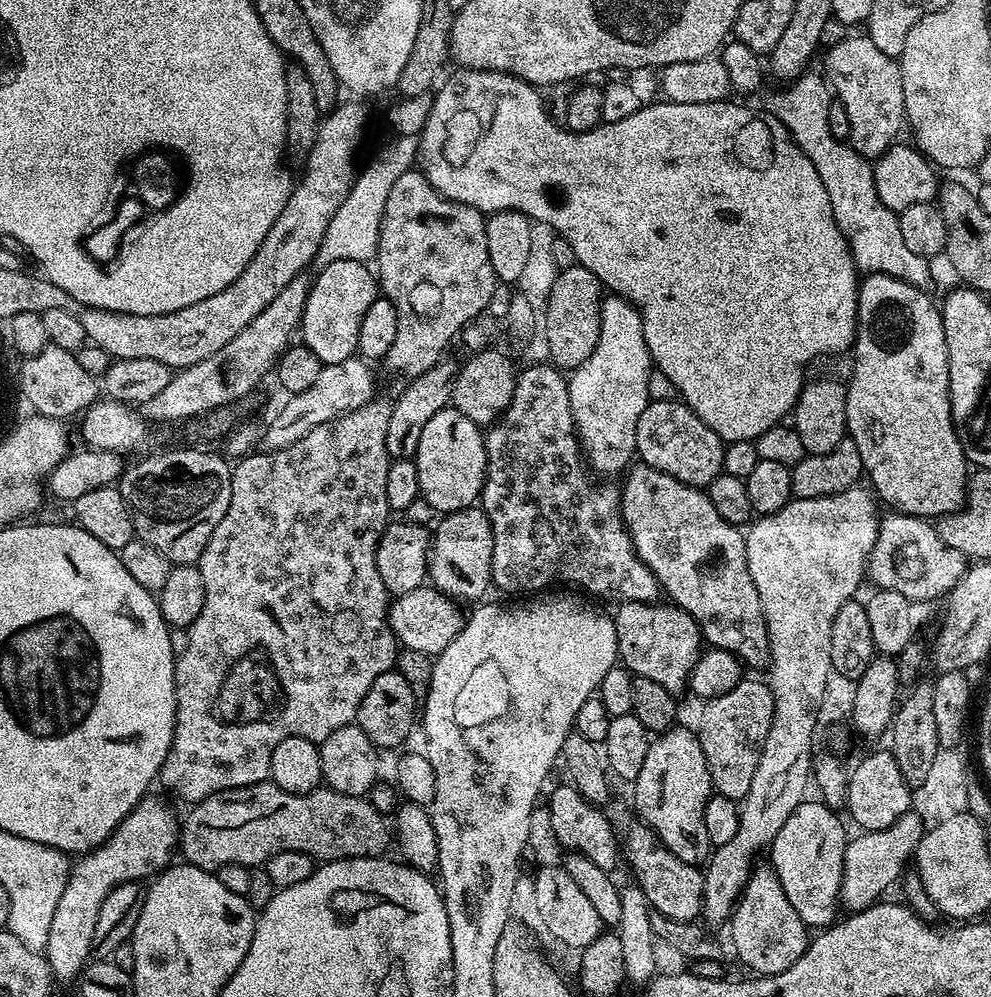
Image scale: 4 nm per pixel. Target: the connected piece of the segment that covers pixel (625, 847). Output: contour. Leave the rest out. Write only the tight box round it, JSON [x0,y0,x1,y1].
[622,822,704,921]

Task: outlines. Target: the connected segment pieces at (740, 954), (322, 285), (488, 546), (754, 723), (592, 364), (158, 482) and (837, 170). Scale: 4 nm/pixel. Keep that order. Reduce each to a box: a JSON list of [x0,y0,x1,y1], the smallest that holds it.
[[730,866,810,976],[298,259,378,365],[428,506,494,602],[698,678,774,802],[567,295,653,478],[118,448,232,566],[770,74,932,288]]

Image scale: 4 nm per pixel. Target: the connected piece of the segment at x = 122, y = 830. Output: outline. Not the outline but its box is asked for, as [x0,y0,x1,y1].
[43,798,181,981]

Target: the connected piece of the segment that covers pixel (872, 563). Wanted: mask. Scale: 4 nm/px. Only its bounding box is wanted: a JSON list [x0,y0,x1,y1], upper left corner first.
[866,510,969,602]

